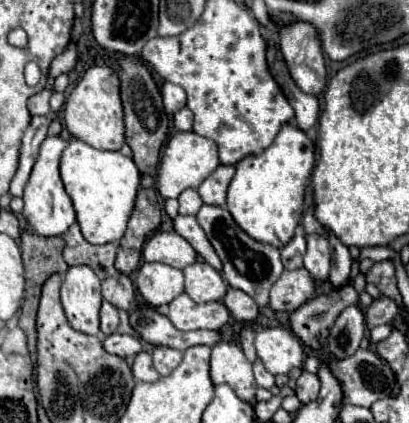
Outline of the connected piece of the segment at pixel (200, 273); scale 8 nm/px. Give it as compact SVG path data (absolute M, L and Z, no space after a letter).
M204 261L188 265L184 269L184 277L186 277L186 293L196 303L220 301L228 291L228 285L222 279L222 275Z

